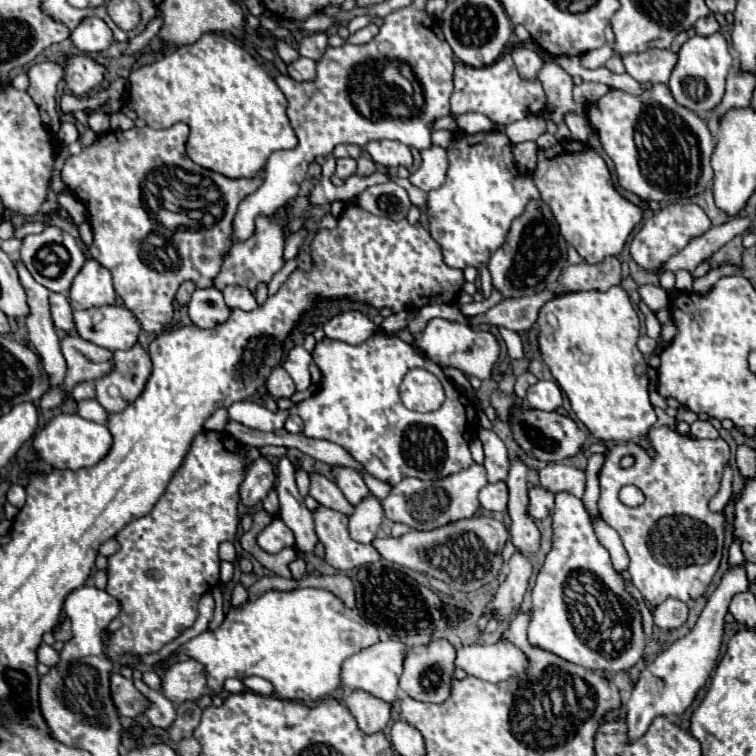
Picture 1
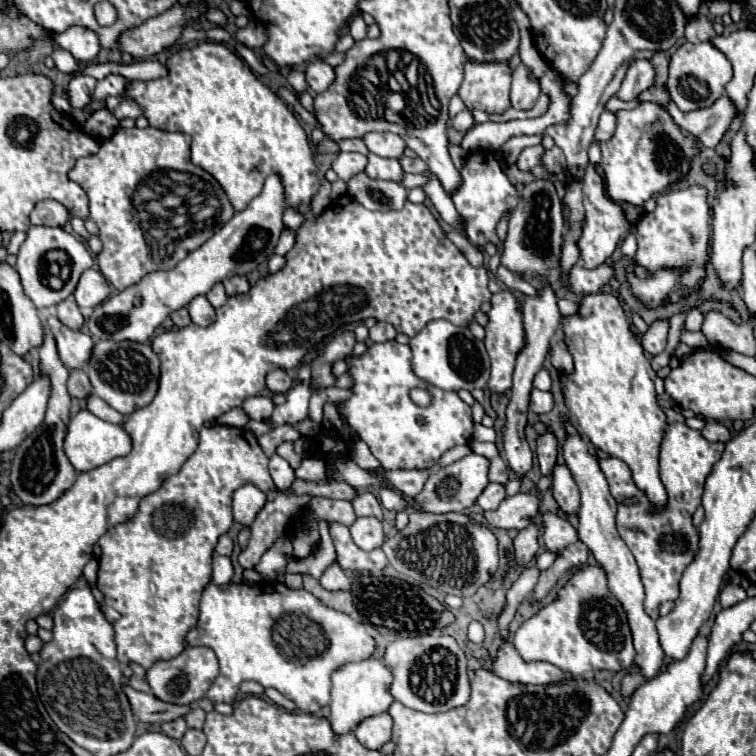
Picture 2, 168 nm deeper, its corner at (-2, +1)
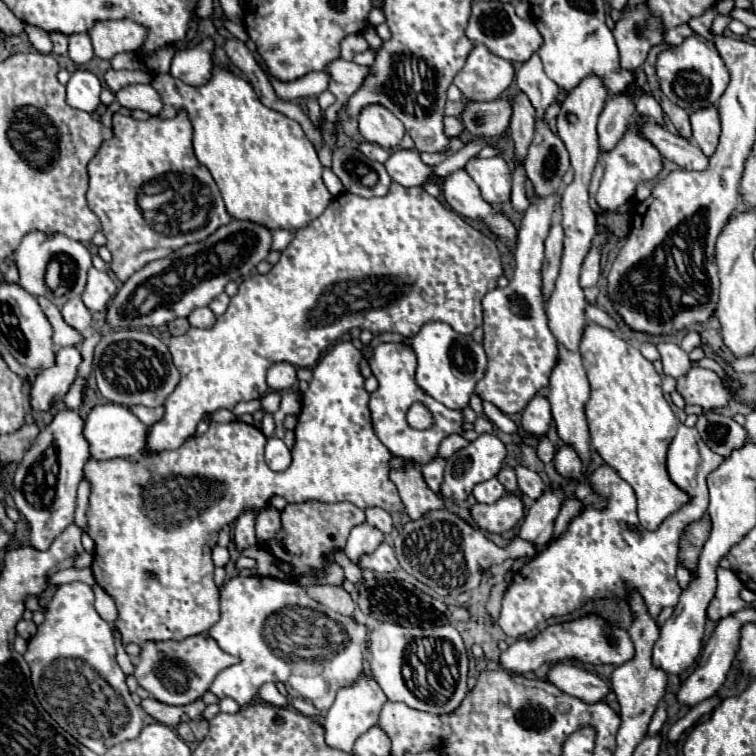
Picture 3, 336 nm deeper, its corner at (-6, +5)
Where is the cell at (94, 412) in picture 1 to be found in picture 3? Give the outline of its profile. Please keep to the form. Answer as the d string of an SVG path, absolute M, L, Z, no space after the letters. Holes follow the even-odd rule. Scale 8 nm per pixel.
M131 406L129 408L143 424L153 424L153 422L157 422L157 420L161 420L161 416L163 416L163 408L145 408L145 406Z

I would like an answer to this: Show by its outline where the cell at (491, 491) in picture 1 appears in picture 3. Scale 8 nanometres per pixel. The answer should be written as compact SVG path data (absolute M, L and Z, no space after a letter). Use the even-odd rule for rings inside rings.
M497 478L481 482L473 490L473 496L477 498L477 502L483 502L483 504L495 504L503 494L505 494L505 486Z

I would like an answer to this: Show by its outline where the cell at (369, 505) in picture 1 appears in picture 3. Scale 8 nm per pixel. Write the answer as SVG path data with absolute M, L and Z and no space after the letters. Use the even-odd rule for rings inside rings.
M367 522L355 526L349 534L349 540L347 540L347 546L345 546L345 554L357 562L357 558L361 554L367 554L367 552L373 552L381 542L385 540L383 532L379 528L373 528L369 526Z

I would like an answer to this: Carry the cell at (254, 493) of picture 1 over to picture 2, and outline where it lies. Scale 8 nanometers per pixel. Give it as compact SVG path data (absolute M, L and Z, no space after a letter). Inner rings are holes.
M245 484L241 486L235 494L233 494L233 518L235 522L239 522L241 526L251 526L257 512L263 508L265 504L265 494L251 486Z

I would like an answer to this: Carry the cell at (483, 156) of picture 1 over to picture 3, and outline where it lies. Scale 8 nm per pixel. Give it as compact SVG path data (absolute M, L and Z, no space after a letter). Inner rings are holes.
M501 156L495 158L471 158L465 166L469 176L481 190L481 196L489 204L501 204L511 194L511 172Z

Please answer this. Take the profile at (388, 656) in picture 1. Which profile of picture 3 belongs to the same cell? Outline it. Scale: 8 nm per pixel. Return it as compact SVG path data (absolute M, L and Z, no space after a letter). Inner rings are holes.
M361 672L359 678L351 686L343 686L337 692L337 698L335 698L333 706L329 708L329 712L325 716L325 722L323 722L325 742L331 748L351 752L355 740L379 722L379 714L381 714L381 708L383 708L385 702L387 702L387 696L385 696L385 692L381 692L381 686L373 678L373 674L371 672Z

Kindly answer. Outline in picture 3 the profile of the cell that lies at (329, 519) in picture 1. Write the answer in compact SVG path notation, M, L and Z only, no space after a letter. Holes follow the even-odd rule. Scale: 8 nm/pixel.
M383 542L383 544L377 548L377 552L373 552L373 554L363 554L363 556L359 558L359 568L363 568L363 570L393 572L397 566L399 566L399 564L397 564L395 552L393 552L393 548L391 548L387 542Z

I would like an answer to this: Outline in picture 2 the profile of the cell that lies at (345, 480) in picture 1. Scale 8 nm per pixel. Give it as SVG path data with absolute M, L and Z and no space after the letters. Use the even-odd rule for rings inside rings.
M359 492L359 496L353 500L353 508L357 516L375 516L377 520L383 520L381 504L371 492Z

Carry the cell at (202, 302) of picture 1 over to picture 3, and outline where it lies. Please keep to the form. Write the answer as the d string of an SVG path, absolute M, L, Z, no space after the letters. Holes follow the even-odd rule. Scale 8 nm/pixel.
M195 308L187 318L189 318L191 326L195 326L195 328L211 328L217 320L215 314L211 312L211 308Z

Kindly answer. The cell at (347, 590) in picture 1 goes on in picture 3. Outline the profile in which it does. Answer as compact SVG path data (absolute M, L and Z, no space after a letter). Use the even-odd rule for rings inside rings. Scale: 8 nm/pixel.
M315 584L305 588L307 594L317 600L319 604L325 604L333 608L335 612L341 612L343 616L353 616L355 602L351 600L349 592L345 592L341 586L329 586L329 584Z

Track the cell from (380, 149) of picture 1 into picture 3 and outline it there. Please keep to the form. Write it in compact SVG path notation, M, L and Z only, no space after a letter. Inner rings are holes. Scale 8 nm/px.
M373 104L365 108L359 116L359 132L367 142L379 144L385 150L399 146L405 136L403 124L383 106Z

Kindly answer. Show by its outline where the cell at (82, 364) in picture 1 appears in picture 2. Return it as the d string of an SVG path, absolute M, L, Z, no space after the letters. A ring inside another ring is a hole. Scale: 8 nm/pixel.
M49 316L45 320L45 328L53 334L57 342L57 354L61 362L69 368L83 368L83 364L89 360L93 350L93 338L89 334L83 334L79 330L65 328L57 316Z

